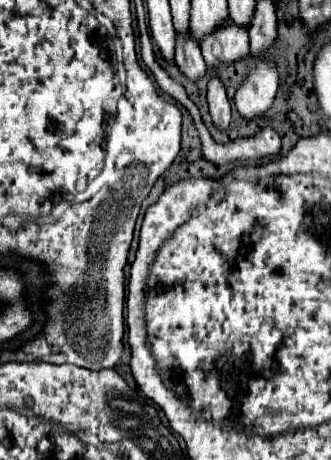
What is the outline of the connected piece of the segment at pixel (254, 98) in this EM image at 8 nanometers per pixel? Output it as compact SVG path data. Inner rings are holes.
M260 58L254 62L254 68L248 80L238 88L234 102L244 120L254 120L264 116L272 106L278 90L278 72L272 62Z

